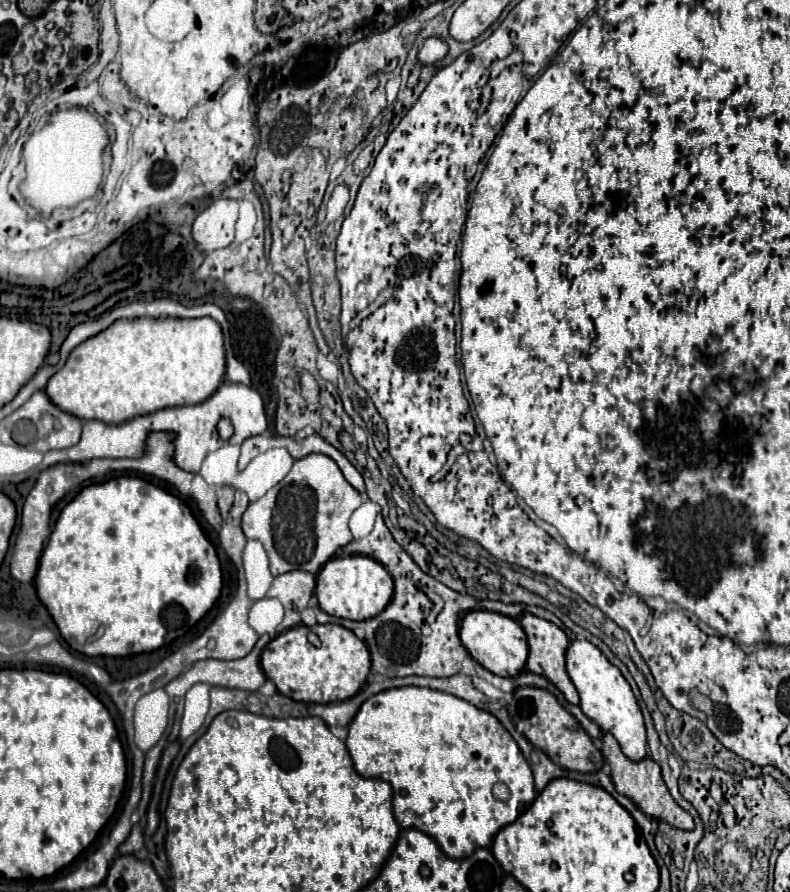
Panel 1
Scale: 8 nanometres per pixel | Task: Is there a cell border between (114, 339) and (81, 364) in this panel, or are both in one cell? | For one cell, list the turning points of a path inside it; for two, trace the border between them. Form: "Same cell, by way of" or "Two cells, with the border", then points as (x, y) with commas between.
Same cell, by way of (100, 355)

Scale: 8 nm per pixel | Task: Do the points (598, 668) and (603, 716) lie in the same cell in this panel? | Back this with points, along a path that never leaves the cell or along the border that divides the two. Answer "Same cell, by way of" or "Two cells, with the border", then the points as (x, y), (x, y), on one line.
Same cell, by way of (603, 682)

